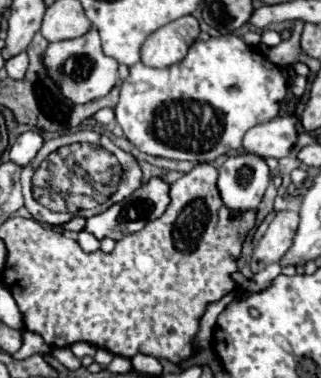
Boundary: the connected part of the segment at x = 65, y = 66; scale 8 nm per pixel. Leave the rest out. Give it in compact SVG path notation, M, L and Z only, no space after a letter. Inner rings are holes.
M91 28L87 34L79 38L49 44L41 56L41 62L47 70L47 76L57 84L63 96L69 98L73 104L87 104L91 100L107 96L119 80L119 74L117 74L119 64L115 62L115 58L109 58L103 54L99 34L95 28Z

